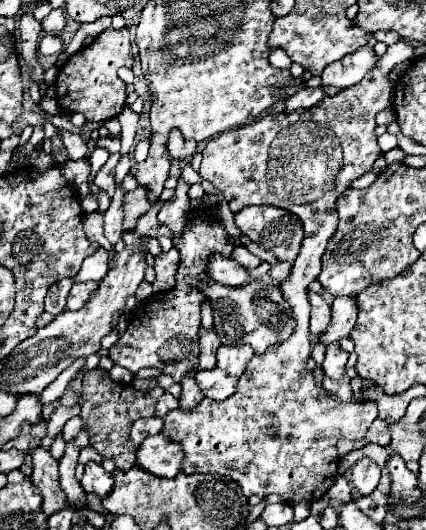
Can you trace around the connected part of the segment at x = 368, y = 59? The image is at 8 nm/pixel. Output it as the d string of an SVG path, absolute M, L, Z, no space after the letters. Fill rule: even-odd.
M365 45L361 49L357 49L355 53L351 55L345 55L343 59L335 61L335 63L329 63L321 75L323 79L323 85L335 85L339 89L347 89L351 85L357 85L363 75L367 71L371 71L371 67L375 65L375 51Z

